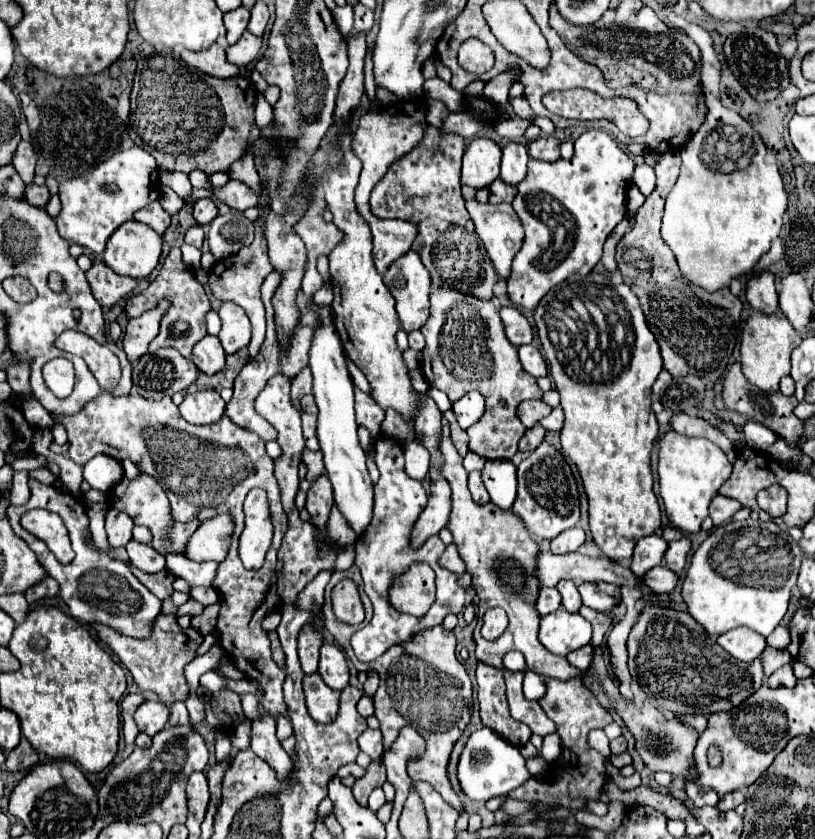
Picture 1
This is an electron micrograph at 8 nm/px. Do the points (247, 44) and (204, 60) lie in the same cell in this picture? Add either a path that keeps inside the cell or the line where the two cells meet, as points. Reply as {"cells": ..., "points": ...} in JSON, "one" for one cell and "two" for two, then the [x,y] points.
{"cells":"two","points":[[226,50],[227,60],[230,63],[237,65],[239,68]]}

